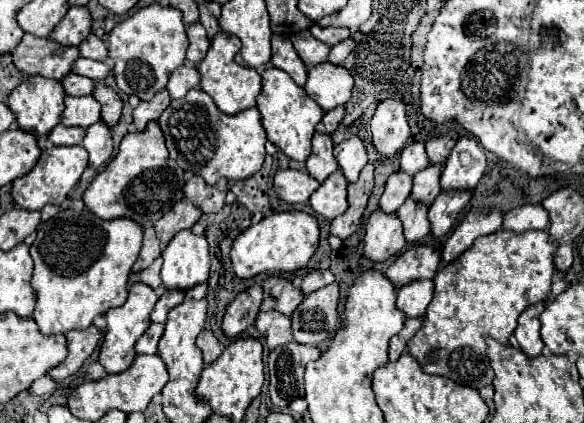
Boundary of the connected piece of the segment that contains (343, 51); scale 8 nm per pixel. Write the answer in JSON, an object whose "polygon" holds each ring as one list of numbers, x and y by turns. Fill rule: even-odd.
{"polygon":[[349,37,349,39,345,39,343,43,339,43,339,45,335,45,335,47,331,47,331,53,329,53,329,61,333,63,333,65,343,65,343,61,345,61,345,57,353,51,353,47,355,47,355,41]]}

